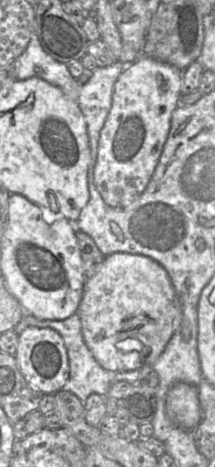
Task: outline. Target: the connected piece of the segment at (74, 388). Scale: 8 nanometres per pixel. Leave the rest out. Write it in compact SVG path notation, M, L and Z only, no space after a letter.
M74 314L64 320L43 320L43 328L51 328L51 329L57 331L62 336L64 343L65 343L65 347L67 349L67 354L68 354L68 359L69 359L69 378L68 378L66 384L64 385L63 389L76 395L82 402L84 402L90 394L98 394L98 395L105 397L110 386L115 382L115 374L117 372L126 372L126 371L108 371L100 366L100 364L96 361L96 359L94 358L94 356L92 355L91 351L89 350L88 346L86 345L86 343L84 341L83 334L82 334L81 320L80 320L80 317L78 314Z

